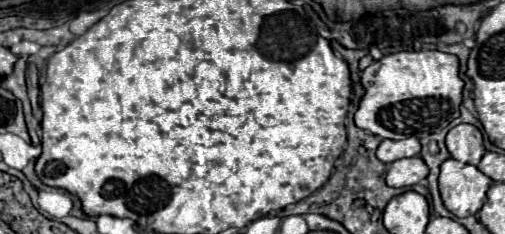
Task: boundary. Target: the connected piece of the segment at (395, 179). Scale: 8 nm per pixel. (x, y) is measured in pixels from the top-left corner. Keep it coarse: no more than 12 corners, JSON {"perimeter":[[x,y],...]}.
{"perimeter":[[420,156],[388,166],[386,184],[408,188],[428,176]]}

